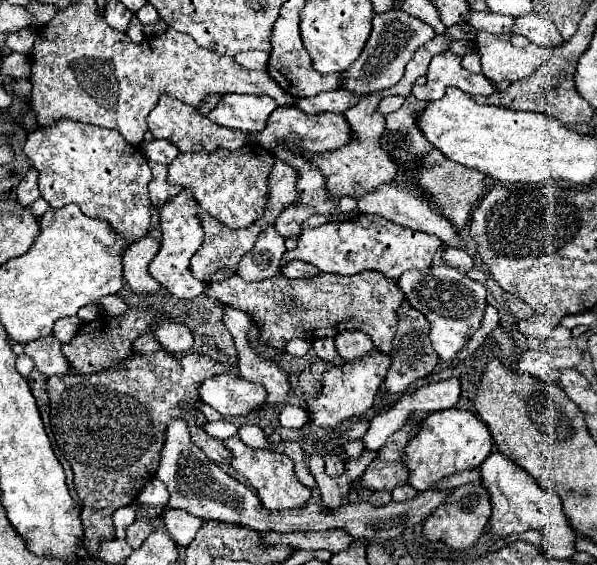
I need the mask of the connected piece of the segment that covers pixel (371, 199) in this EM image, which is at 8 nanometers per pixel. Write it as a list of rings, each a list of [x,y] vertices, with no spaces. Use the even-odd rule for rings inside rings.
[[[395,182],[379,186],[375,192],[359,198],[357,204],[359,204],[359,210],[363,214],[379,214],[379,216],[383,216],[383,218],[387,218],[387,220],[391,220],[395,224],[401,224],[405,228],[411,228],[411,230],[417,230],[417,232],[425,232],[425,234],[433,234],[433,236],[441,238],[445,246],[459,248],[459,250],[467,248],[465,238],[457,232],[457,228],[453,228],[453,224],[449,224],[449,220],[445,220],[441,214],[431,210],[427,204],[423,204],[415,196],[409,196],[407,192],[403,192],[403,188],[399,188],[399,184],[395,184]]]

